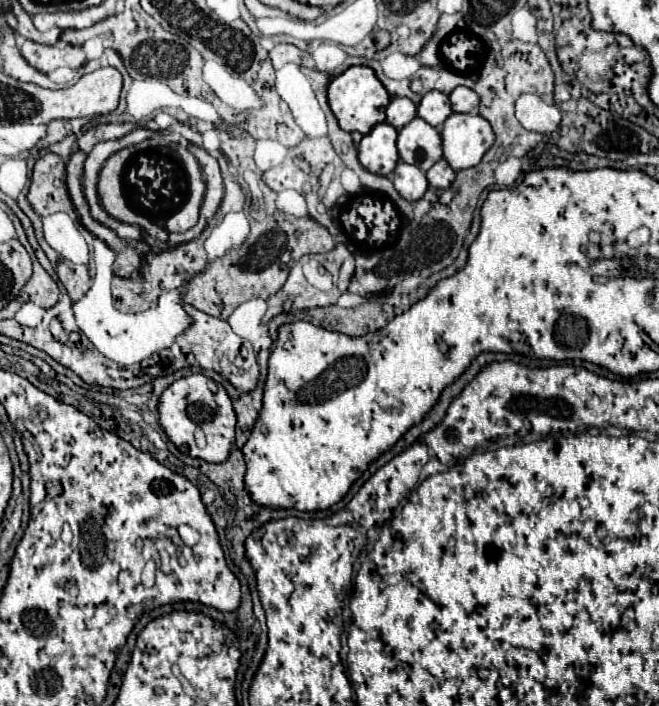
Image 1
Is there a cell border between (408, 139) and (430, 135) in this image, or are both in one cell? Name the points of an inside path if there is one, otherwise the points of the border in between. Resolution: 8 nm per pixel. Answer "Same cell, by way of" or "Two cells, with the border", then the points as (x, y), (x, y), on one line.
Same cell, by way of (419, 131)

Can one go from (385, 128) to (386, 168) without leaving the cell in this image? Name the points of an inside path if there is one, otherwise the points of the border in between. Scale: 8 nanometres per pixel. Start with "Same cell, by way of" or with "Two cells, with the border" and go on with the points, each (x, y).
Same cell, by way of (378, 140)

